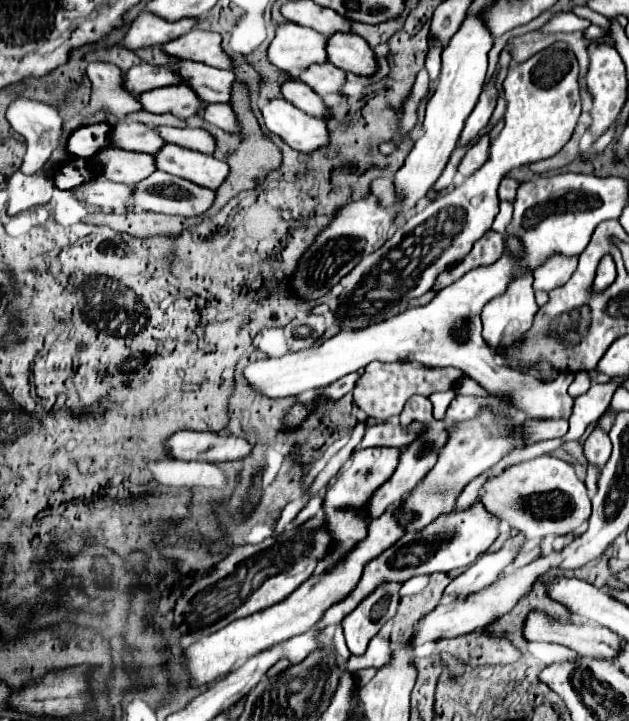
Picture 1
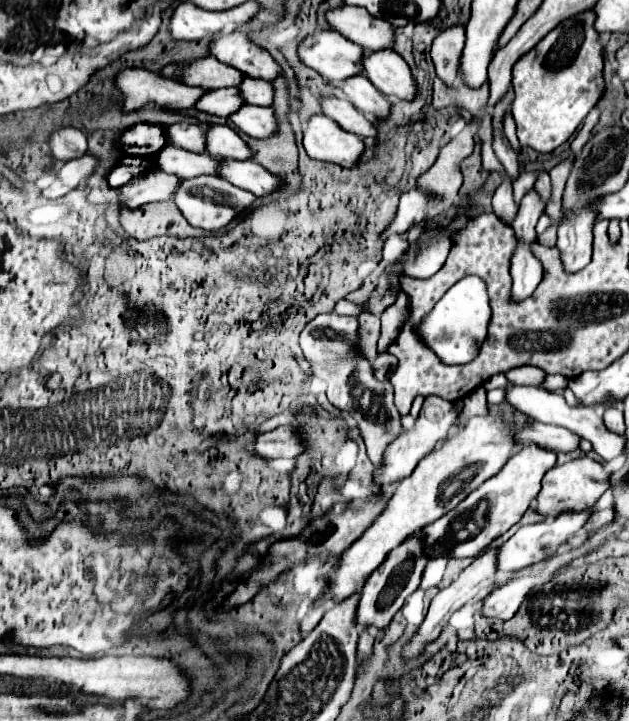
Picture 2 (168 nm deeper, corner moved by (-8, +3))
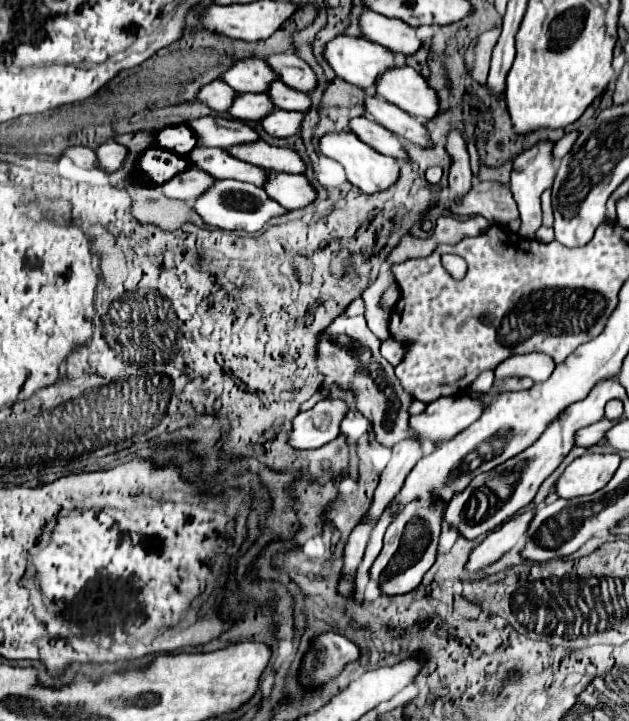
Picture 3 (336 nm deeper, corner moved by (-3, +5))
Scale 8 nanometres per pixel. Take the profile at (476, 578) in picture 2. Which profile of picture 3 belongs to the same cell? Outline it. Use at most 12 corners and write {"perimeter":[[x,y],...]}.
{"perimeter":[[534,509],[508,519],[472,551],[466,569],[500,559],[526,533]]}

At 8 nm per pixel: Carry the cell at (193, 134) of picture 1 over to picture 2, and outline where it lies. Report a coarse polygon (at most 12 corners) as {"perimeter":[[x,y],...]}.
{"perimeter":[[227,125],[205,131],[213,157],[249,159],[245,141]]}

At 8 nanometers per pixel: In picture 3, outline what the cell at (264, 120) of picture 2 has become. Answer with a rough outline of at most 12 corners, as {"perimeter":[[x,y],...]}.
{"perimeter":[[276,109],[260,123],[274,137],[300,135],[304,117]]}

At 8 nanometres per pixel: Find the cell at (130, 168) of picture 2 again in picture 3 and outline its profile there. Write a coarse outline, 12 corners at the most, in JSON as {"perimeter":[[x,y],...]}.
{"perimeter":[[162,147],[138,159],[142,179],[156,185],[186,171],[190,161]]}

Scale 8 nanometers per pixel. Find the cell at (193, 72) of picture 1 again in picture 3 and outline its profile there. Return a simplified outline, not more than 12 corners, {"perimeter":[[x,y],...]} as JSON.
{"perimeter":[[282,81],[270,85],[268,95],[278,109],[306,113],[308,93]]}

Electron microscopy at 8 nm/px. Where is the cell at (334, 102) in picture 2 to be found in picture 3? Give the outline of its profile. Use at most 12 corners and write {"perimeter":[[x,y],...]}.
{"perimeter":[[366,117],[350,127],[378,153],[408,159],[404,143],[394,133]]}

